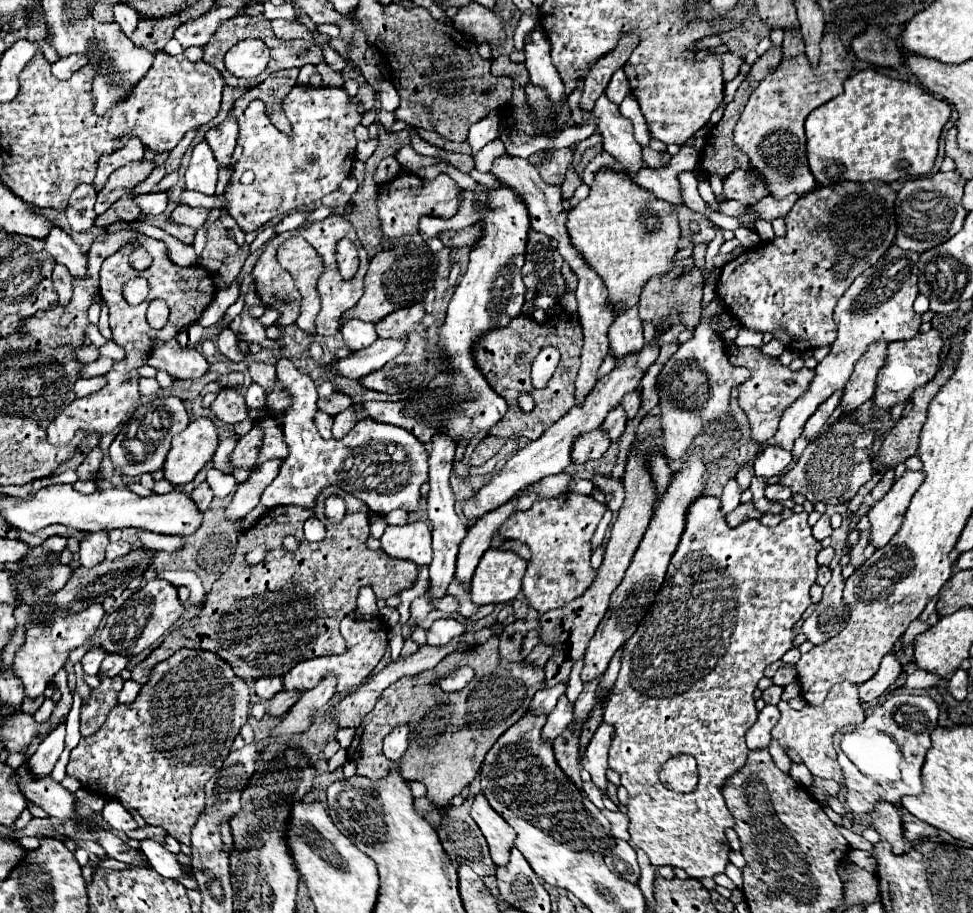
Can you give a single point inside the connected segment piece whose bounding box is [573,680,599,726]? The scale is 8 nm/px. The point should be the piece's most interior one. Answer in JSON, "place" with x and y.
{"place":[587,700]}

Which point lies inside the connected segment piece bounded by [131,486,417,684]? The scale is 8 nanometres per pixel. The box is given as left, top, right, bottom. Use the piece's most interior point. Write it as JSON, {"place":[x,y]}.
{"place":[263,620]}

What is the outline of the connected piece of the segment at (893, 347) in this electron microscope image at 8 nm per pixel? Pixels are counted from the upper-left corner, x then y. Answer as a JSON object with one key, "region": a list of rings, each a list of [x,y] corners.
{"region":[[[931,328],[929,332],[919,332],[915,338],[911,340],[899,340],[899,342],[891,342],[889,344],[889,354],[885,360],[885,366],[879,372],[877,378],[877,392],[875,392],[875,408],[871,410],[871,418],[875,420],[877,416],[881,416],[887,408],[899,404],[899,402],[907,402],[909,396],[923,384],[927,384],[939,370],[939,354],[943,348],[943,338],[941,334]]]}

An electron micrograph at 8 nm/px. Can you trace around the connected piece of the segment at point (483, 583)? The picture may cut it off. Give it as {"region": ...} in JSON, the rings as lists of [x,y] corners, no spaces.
{"region":[[[489,548],[475,574],[471,596],[473,602],[483,604],[507,604],[517,598],[521,590],[521,580],[527,570],[527,562],[511,550]]]}

